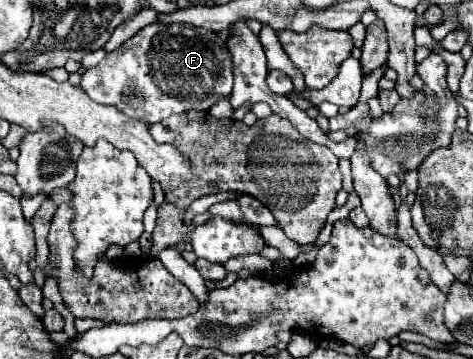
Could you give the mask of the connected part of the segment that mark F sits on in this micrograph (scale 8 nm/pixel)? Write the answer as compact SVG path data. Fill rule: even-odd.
M154 22L154 24L148 24L144 26L138 34L134 34L132 38L128 38L120 48L116 48L114 52L106 54L106 58L94 66L94 68L88 68L84 74L82 74L82 90L96 102L100 104L114 104L118 108L122 108L124 114L132 116L132 118L138 118L138 120L146 120L148 124L156 124L156 122L162 122L164 118L172 116L172 114L182 114L182 112L188 112L188 110L210 110L220 98L228 98L230 92L232 92L232 84L234 84L234 64L232 64L232 56L226 48L226 40L216 34L216 32L210 32L206 28L194 28L190 24L162 24L162 22Z

